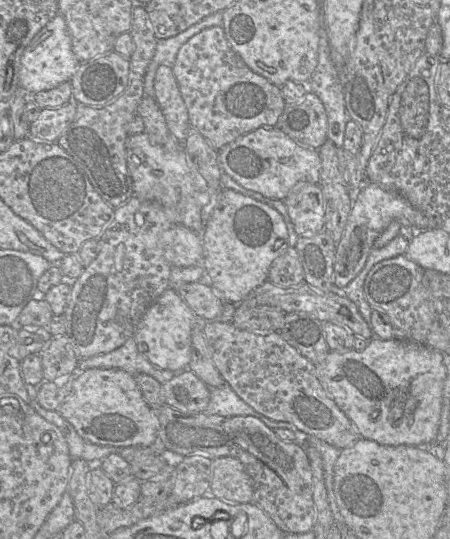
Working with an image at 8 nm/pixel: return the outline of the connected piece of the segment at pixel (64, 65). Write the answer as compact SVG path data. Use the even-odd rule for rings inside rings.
M55 16L29 43L22 53L19 68L19 86L30 95L40 91L51 90L70 81L77 72L81 62L73 52L71 37L65 18Z

